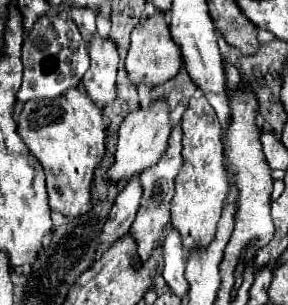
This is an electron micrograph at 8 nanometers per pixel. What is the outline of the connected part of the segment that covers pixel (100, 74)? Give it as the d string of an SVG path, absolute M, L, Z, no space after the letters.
M94 34L88 44L90 68L82 76L82 86L86 94L98 104L106 106L116 98L116 70L118 70L118 52L110 38Z

